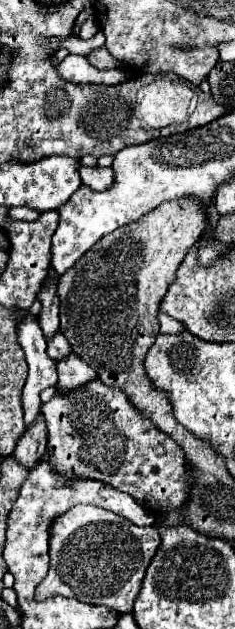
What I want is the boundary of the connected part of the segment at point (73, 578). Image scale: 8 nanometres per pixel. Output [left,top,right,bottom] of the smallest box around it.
[36,507,160,613]

